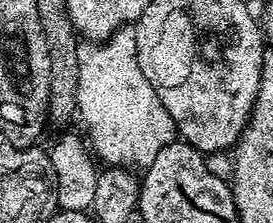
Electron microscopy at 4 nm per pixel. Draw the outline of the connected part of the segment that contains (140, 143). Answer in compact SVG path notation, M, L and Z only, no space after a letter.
M126 27L124 29L117 30L112 37L107 41L102 41L100 43L89 43L84 47L78 48L77 51L77 108L79 110L79 117L85 120L85 125L89 128L88 140L91 142L93 140L92 148L95 150L97 148L96 156L98 158L106 157L106 162L109 163L120 163L125 167L137 167L133 165L141 165L140 167L147 167L155 159L155 155L159 155L159 151L163 151L163 147L168 145L170 141L174 140L175 137L175 126L173 124L173 117L165 108L161 105L161 100L159 95L155 91L155 87L151 87L151 83L147 83L147 75L143 75L141 70L141 65L137 61L137 34L132 28Z

